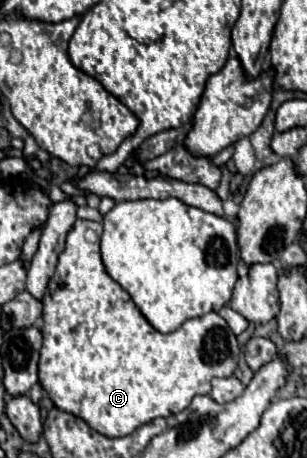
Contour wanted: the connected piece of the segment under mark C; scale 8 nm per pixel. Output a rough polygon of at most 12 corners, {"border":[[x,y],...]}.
{"border":[[76,220],[38,380],[108,438],[236,370],[216,312],[160,334]]}

